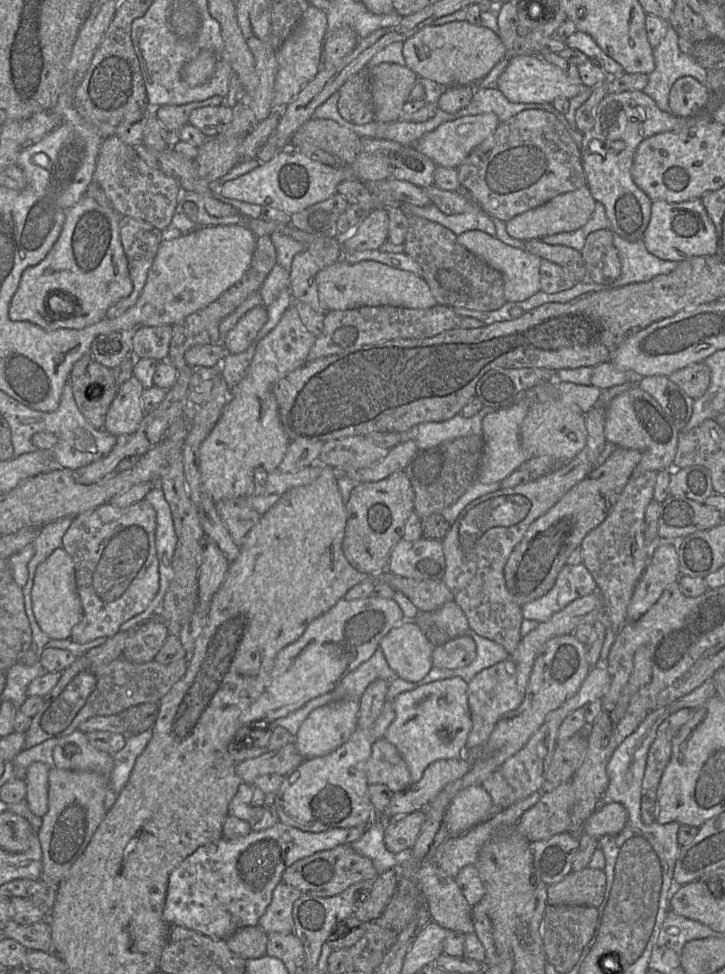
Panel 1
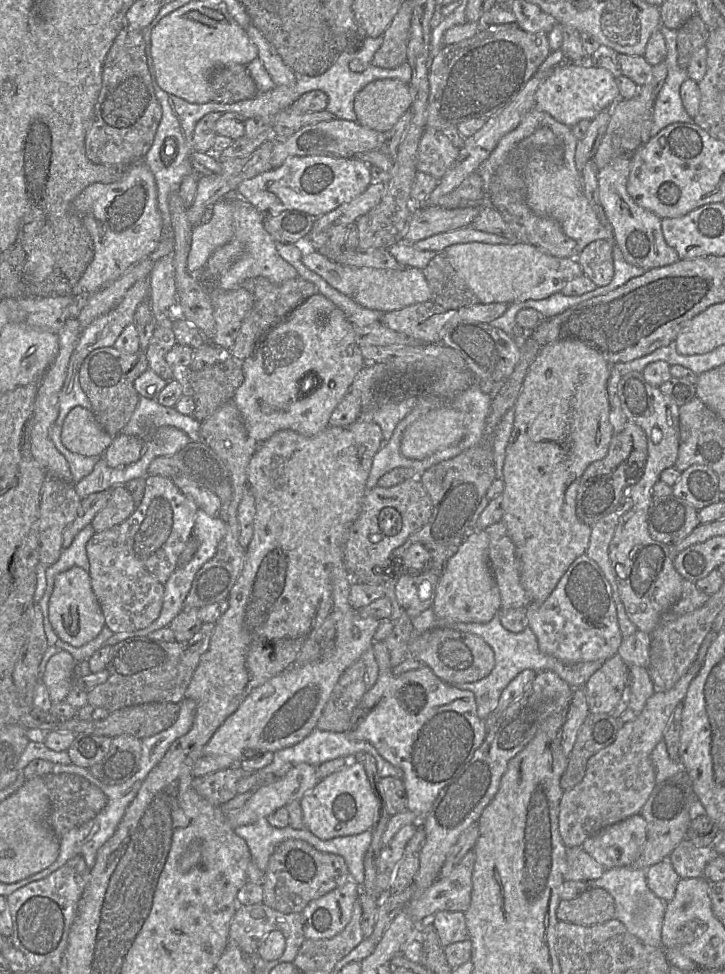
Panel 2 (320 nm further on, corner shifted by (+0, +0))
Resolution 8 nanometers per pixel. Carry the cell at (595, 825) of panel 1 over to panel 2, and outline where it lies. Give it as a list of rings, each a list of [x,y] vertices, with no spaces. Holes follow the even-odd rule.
[[[639,814],[609,825],[581,845],[605,869],[631,865],[646,842],[647,823]]]

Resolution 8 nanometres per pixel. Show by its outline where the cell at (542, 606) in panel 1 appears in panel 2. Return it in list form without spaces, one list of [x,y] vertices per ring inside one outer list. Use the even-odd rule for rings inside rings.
[[[586,554],[570,564],[544,602],[530,603],[525,614],[540,651],[564,663],[605,662],[617,653],[623,640],[610,583]]]

